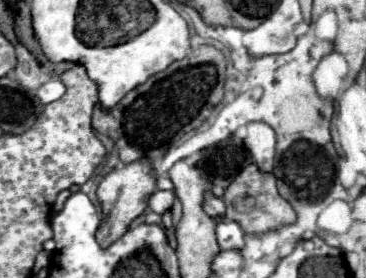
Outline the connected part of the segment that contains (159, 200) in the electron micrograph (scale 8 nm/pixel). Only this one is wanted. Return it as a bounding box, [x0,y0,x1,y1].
[149,191,175,213]

